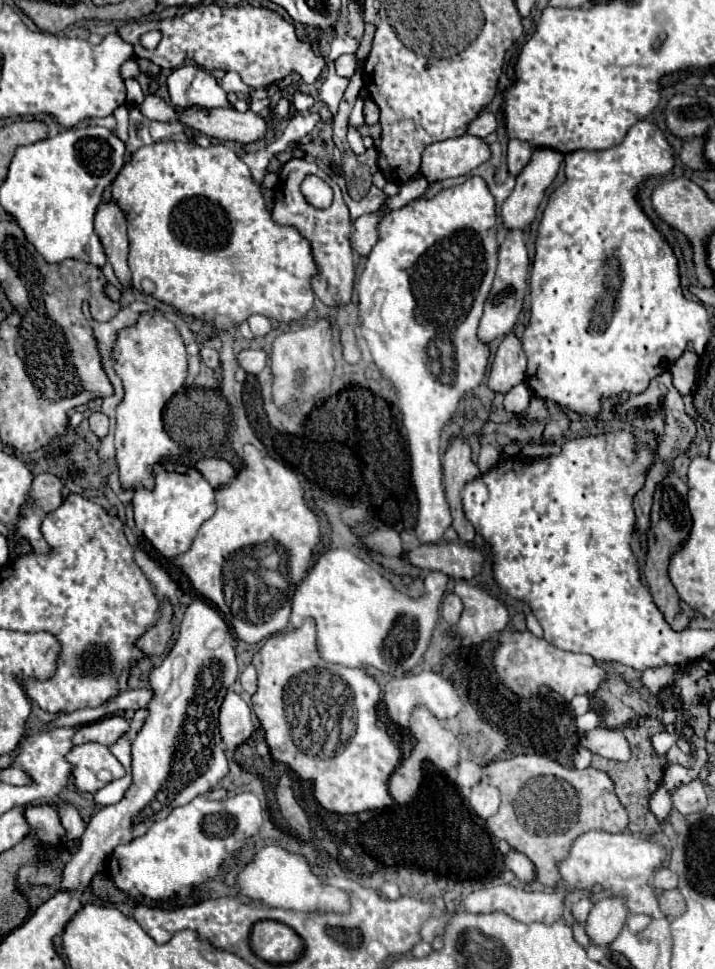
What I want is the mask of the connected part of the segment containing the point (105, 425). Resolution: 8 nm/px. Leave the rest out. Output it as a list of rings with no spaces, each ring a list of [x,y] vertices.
[[[95,411],[95,413],[91,413],[91,417],[89,417],[89,425],[91,425],[91,431],[93,431],[97,437],[103,439],[103,437],[107,435],[107,429],[109,429],[109,419],[107,419],[105,413]]]

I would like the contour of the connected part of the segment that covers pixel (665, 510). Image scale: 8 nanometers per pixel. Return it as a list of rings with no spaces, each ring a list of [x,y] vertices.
[[[669,471],[665,475],[665,479],[657,485],[655,495],[653,495],[651,527],[647,531],[647,561],[645,561],[643,573],[645,573],[645,579],[647,579],[651,595],[653,595],[653,603],[659,607],[665,621],[675,631],[681,631],[687,627],[687,623],[691,619],[691,607],[679,599],[679,595],[667,575],[667,563],[669,563],[669,555],[675,549],[679,549],[679,545],[689,535],[689,531],[691,531],[691,515],[687,509],[687,483],[681,477],[677,477],[673,471]]]

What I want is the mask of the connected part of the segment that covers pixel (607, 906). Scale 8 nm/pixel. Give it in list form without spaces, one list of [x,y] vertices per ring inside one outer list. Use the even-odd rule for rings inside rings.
[[[613,895],[609,899],[601,899],[591,909],[585,923],[585,931],[595,943],[611,945],[613,939],[619,935],[623,923],[627,921],[627,915],[629,909],[625,897]]]

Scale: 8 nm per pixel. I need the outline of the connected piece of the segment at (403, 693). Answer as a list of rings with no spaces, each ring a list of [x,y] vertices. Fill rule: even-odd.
[[[425,669],[421,673],[407,673],[403,677],[393,677],[387,685],[385,685],[385,705],[387,705],[387,713],[389,717],[399,723],[401,727],[407,727],[407,719],[409,719],[409,713],[415,705],[425,705],[437,719],[445,721],[445,719],[451,719],[455,717],[461,709],[463,709],[463,701],[457,693],[457,687],[441,677],[439,673],[431,671],[431,669]]]

